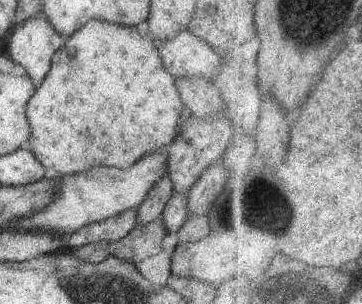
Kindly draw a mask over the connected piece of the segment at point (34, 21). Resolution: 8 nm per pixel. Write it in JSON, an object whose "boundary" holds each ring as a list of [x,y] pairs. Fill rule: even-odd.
{"boundary":[[[39,15],[16,24],[6,48],[8,56],[26,69],[26,74],[38,88],[50,70],[52,56],[66,44],[66,39],[43,15]]]}

